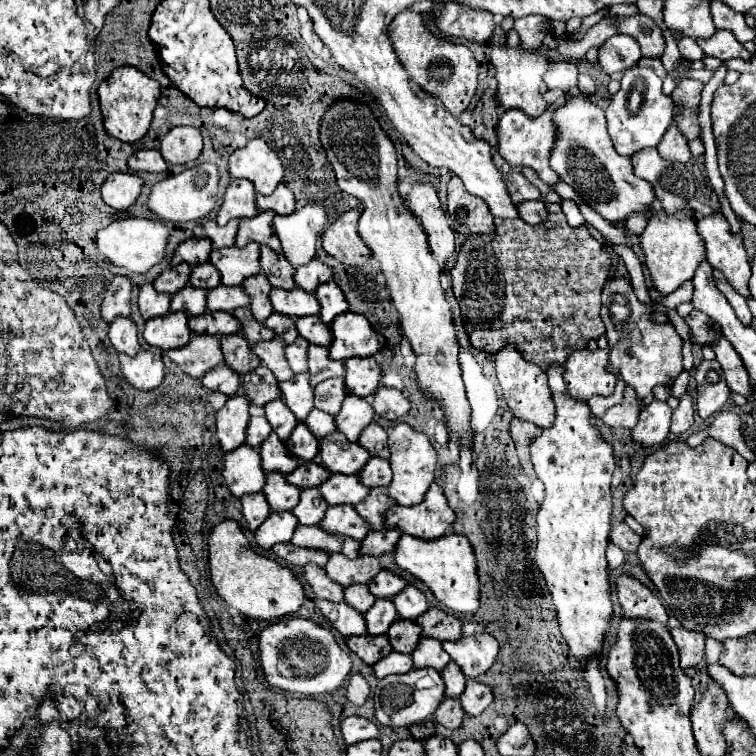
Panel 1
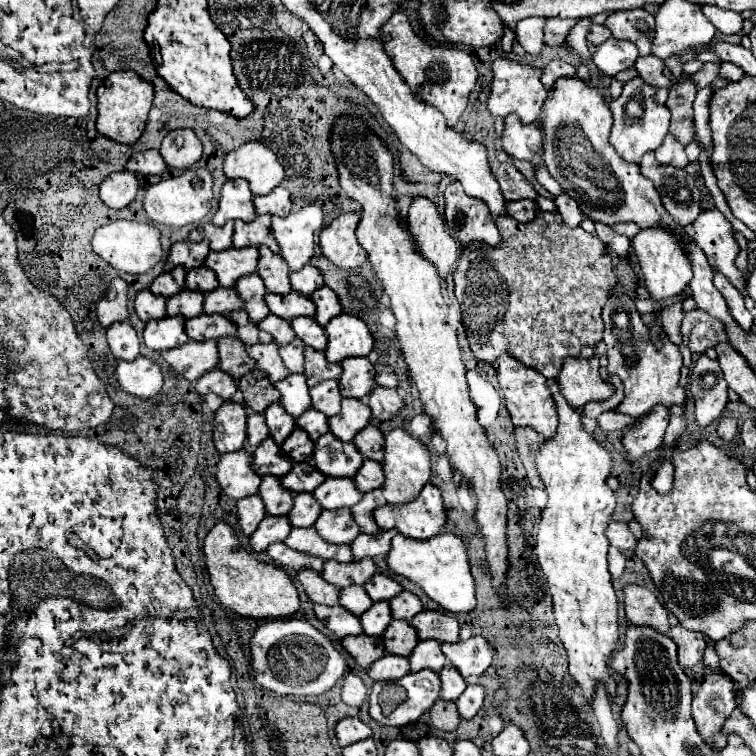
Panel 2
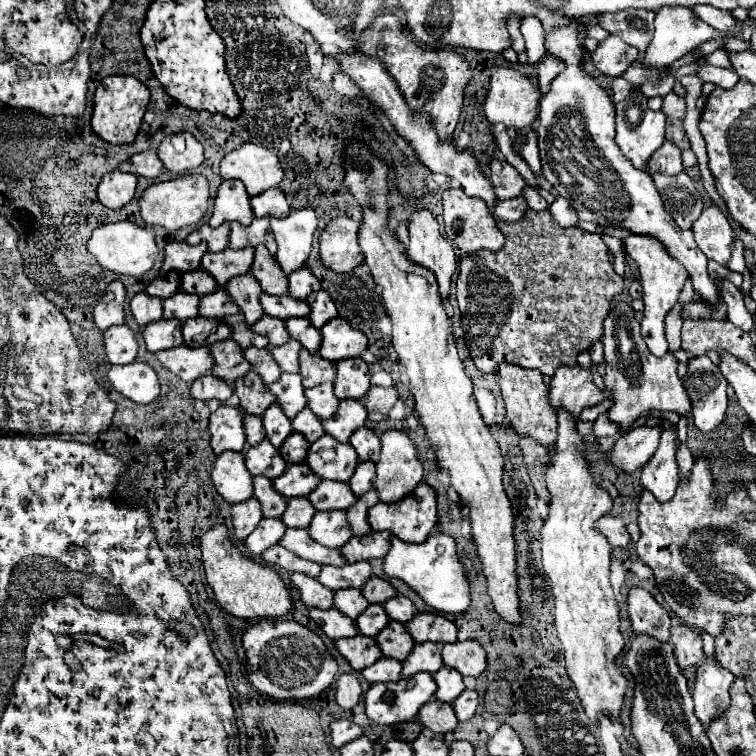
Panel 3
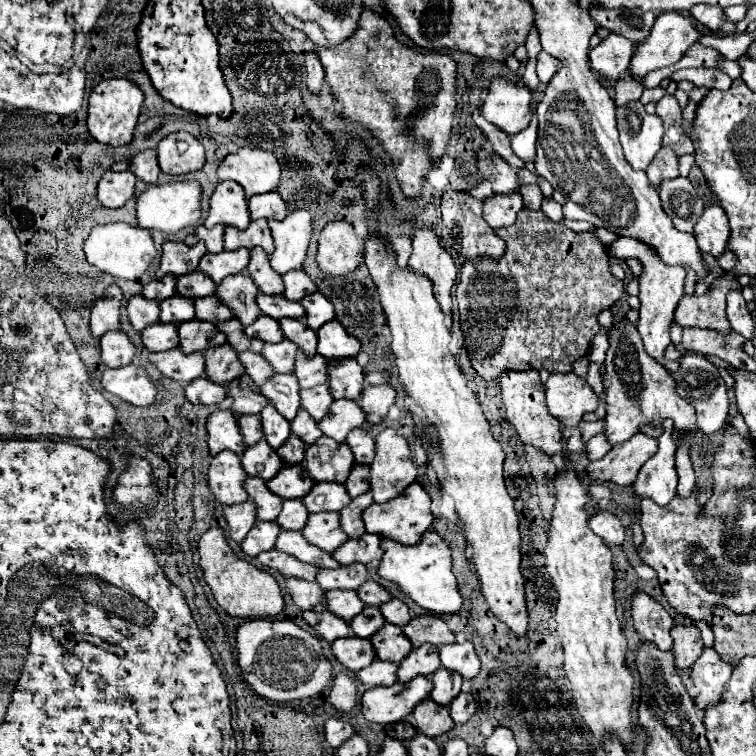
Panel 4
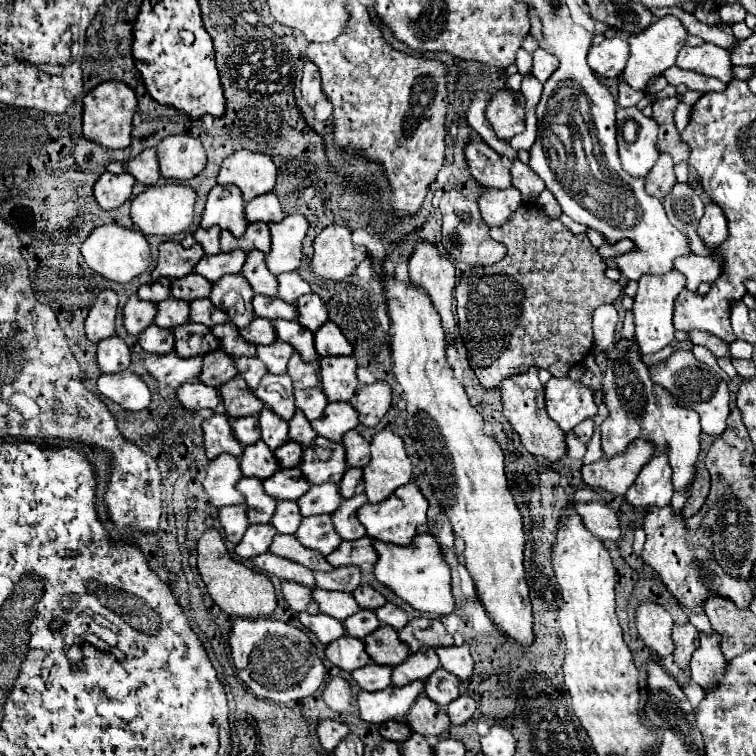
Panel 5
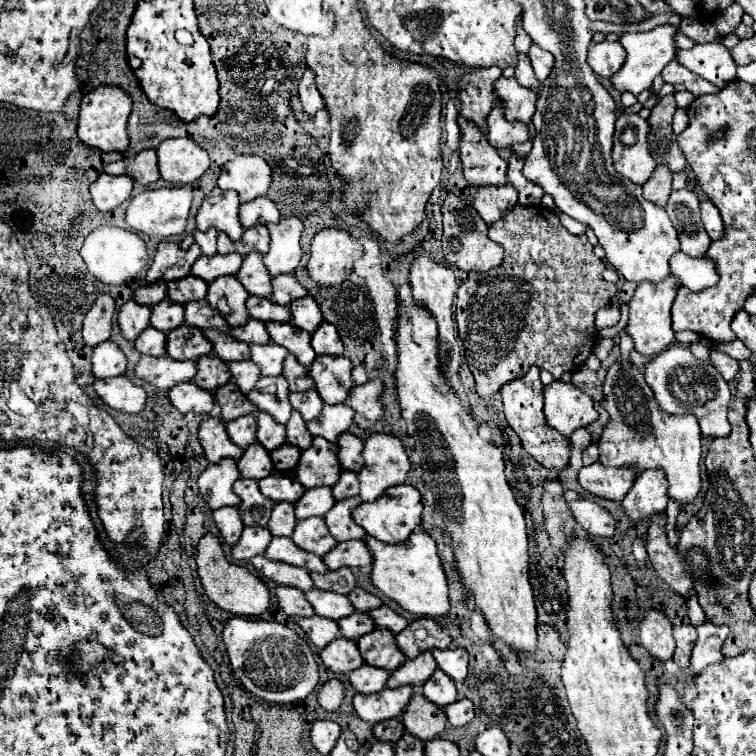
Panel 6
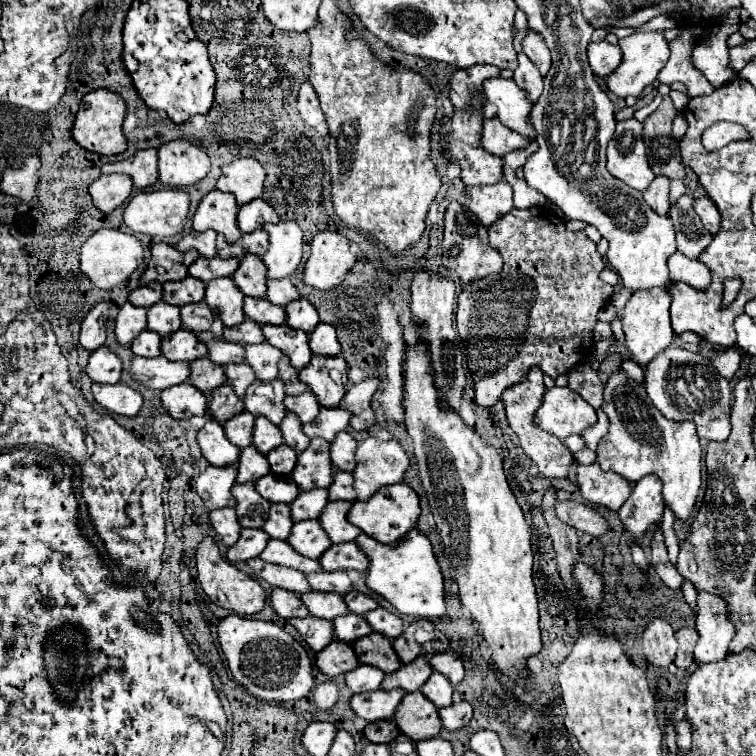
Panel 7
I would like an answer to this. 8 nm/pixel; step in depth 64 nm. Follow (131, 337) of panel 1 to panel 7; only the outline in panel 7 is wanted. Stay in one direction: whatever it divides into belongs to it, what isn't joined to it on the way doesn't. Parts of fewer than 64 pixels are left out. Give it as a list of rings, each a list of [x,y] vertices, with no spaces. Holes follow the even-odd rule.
[[[100,346],[96,352],[92,352],[86,372],[92,378],[92,382],[114,384],[120,380],[122,360],[108,346]]]

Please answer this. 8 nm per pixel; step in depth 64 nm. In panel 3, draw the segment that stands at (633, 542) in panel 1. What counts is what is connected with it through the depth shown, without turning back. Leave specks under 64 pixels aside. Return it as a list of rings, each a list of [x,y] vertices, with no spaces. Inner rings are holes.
[[[608,514],[608,516],[600,518],[596,528],[608,538],[610,546],[614,546],[614,548],[626,548],[630,544],[630,534],[628,534],[624,522],[620,518],[616,518],[616,516]]]

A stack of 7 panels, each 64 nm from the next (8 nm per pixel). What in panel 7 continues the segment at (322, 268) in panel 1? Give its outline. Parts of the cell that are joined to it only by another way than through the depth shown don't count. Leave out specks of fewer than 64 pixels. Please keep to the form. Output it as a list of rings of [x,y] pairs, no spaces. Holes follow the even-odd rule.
[[[282,278],[282,280],[268,280],[268,294],[266,300],[276,304],[276,306],[286,306],[292,300],[298,300],[300,292],[298,288],[290,282],[290,278]]]

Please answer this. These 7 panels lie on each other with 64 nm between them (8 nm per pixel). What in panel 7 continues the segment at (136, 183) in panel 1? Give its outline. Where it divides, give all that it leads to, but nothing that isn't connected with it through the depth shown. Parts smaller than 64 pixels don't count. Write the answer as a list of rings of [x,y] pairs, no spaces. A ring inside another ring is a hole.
[[[102,174],[90,184],[90,196],[100,212],[112,212],[132,192],[132,180],[126,174]]]

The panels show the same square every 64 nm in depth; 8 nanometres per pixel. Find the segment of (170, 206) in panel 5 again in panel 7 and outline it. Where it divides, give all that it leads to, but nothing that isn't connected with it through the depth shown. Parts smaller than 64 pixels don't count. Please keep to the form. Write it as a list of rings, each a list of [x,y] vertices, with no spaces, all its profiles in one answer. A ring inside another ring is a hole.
[[[164,188],[164,190],[140,192],[128,202],[128,206],[124,210],[124,222],[136,234],[148,234],[152,238],[154,236],[168,238],[168,236],[176,236],[182,232],[186,216],[188,216],[188,206],[190,206],[190,196],[182,188]]]

